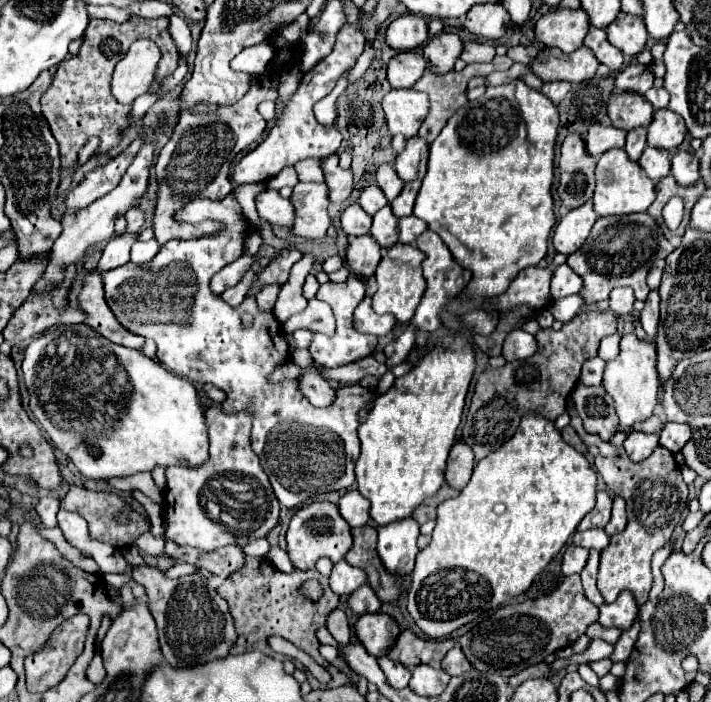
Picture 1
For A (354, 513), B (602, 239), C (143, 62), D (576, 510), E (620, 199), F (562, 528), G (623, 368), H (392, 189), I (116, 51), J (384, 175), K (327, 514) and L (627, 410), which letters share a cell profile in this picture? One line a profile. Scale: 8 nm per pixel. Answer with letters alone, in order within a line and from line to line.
A
B
C
D F
E
G L
H J
I
K

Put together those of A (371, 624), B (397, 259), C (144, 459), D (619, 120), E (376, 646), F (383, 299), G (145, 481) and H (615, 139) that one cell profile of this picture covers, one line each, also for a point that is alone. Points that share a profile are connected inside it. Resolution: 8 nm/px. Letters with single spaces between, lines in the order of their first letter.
A E
B F
C
D
G
H

